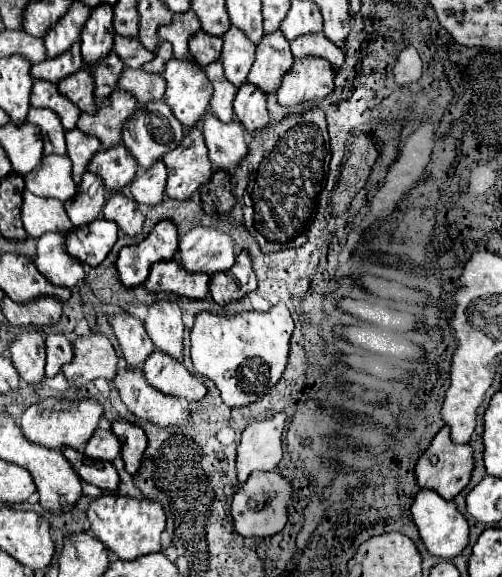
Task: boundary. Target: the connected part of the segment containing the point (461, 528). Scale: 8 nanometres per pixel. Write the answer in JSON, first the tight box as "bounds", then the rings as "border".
{"bounds":[411,489,469,559],"border":[[[421,489],[415,497],[411,513],[413,513],[413,521],[419,529],[419,535],[421,535],[423,543],[429,549],[431,555],[437,555],[441,559],[453,559],[467,547],[467,543],[469,543],[469,523],[459,513],[455,501],[447,501],[431,489]]]}

